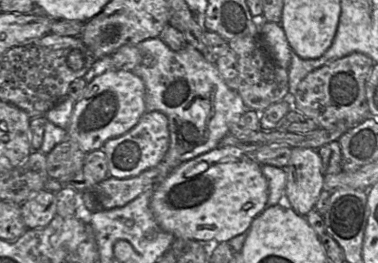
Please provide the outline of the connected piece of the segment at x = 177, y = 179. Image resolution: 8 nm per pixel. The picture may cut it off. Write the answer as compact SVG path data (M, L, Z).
M217 147L183 163L155 188L150 208L160 228L175 238L192 239L200 242L210 240L229 242L247 232L252 221L268 206L268 181L261 165L251 156L236 147Z

